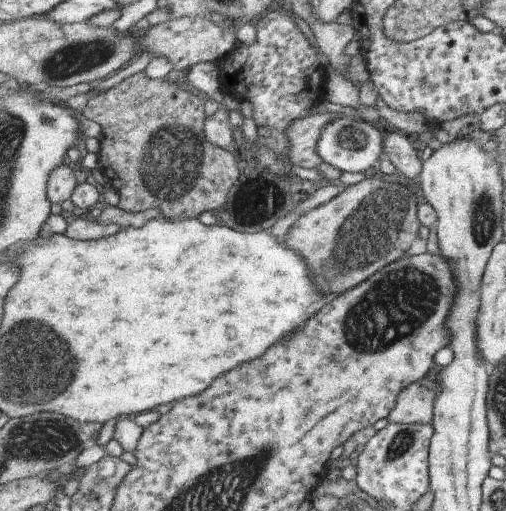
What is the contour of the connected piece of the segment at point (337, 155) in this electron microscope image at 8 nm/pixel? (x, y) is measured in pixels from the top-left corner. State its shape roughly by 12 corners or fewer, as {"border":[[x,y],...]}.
{"border":[[338,116],[320,139],[322,159],[365,172],[386,158],[376,124]]}

